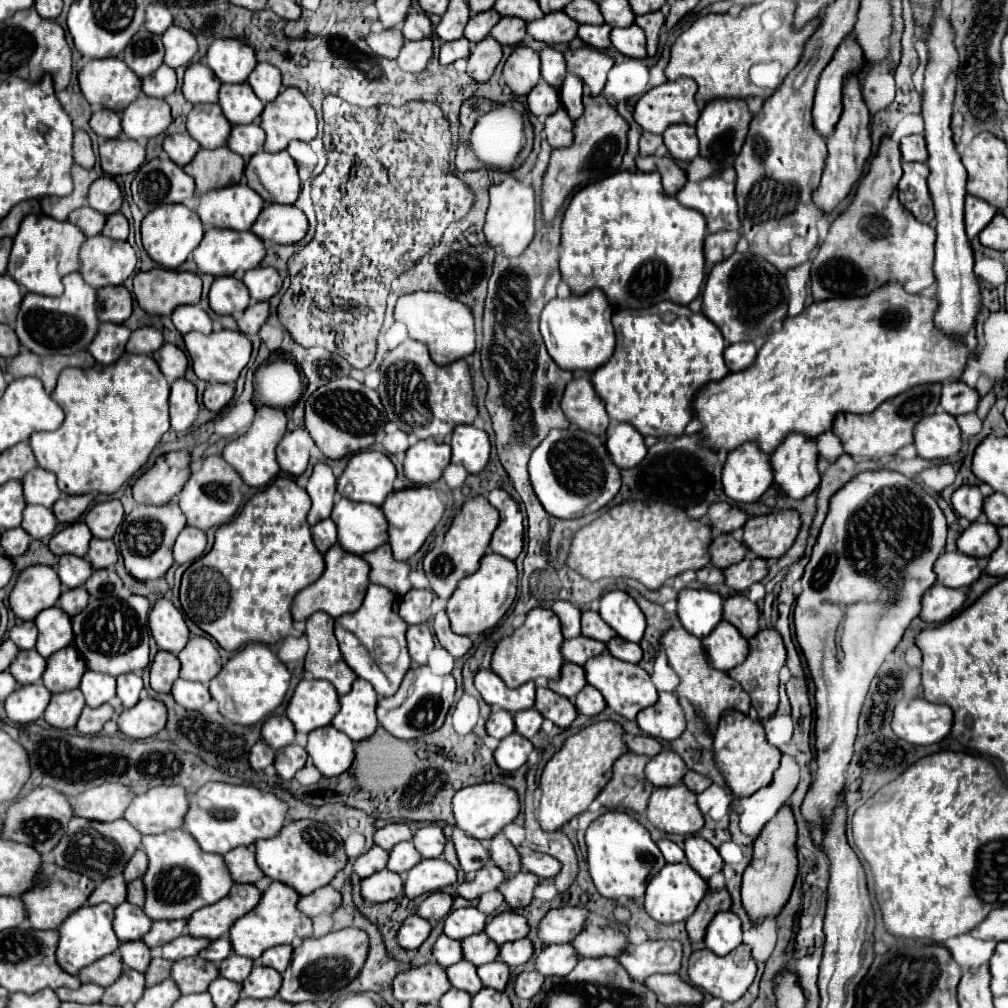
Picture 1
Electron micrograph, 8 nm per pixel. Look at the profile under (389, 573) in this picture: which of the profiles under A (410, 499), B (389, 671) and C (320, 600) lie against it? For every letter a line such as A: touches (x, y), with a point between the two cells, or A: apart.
A: touches (393, 555)
B: touches (386, 587)
C: touches (368, 568)

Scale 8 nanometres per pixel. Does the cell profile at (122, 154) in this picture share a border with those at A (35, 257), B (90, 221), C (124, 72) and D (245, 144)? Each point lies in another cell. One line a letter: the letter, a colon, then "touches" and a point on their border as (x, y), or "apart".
A: apart
B: apart
C: apart
D: apart

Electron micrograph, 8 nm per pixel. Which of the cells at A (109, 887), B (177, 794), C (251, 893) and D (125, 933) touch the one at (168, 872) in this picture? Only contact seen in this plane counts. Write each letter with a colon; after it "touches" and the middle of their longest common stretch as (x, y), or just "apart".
A: apart
B: touches (162, 832)
C: touches (211, 903)
D: touches (147, 915)

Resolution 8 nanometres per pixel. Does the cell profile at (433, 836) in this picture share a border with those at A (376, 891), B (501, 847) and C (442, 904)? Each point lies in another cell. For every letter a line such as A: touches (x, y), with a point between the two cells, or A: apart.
A: apart
B: apart
C: apart

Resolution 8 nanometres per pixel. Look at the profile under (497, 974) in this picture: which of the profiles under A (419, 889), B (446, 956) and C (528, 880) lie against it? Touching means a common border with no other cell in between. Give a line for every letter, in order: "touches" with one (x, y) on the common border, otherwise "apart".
A: apart
B: apart
C: apart

